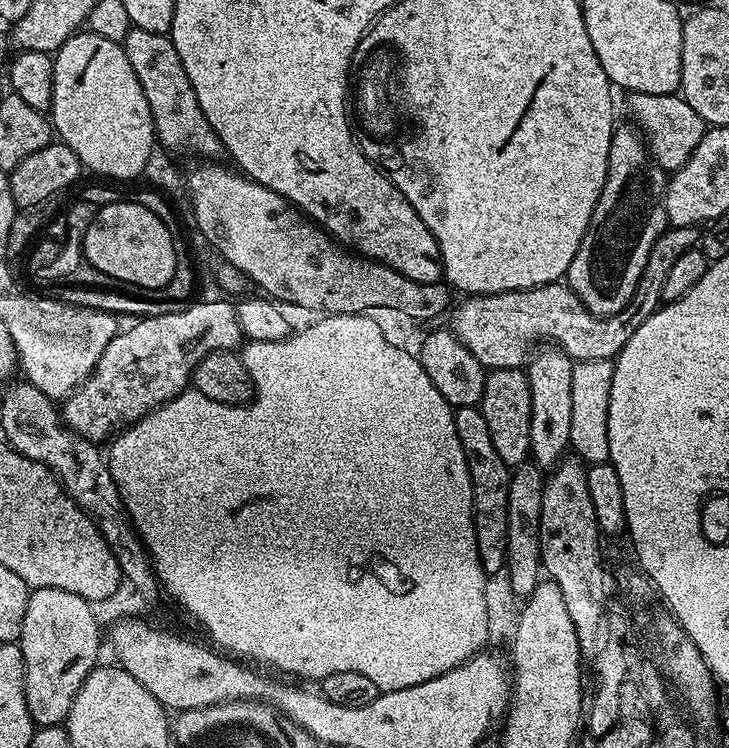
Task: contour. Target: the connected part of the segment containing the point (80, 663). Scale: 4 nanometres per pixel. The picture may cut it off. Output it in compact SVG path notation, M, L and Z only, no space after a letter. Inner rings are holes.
M34 588L28 593L18 643L24 659L26 702L33 723L39 727L55 728L67 721L85 678L98 667L100 624L92 608L93 601L70 594L70 590Z

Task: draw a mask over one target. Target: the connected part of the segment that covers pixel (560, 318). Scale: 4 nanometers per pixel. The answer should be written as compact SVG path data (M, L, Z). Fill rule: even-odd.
M669 227L656 241L650 250L650 258L646 258L646 266L638 278L638 286L634 290L632 299L622 310L618 310L612 316L596 316L586 305L574 294L567 283L557 282L555 284L543 284L537 288L523 288L517 292L499 292L489 296L468 296L460 305L455 305L451 313L452 324L450 331L460 339L465 346L478 358L478 362L485 370L493 368L518 368L521 367L533 355L534 349L541 342L547 342L555 346L560 351L565 352L572 361L578 360L612 360L626 346L626 342L654 314L657 308L661 307L664 295L662 286L666 286L666 277L670 275L670 270L686 250L697 247L698 232L696 228L674 228Z

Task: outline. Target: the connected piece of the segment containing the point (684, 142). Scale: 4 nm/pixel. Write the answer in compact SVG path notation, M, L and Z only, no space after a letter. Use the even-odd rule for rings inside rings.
M633 92L627 97L628 112L635 127L646 137L652 156L664 167L665 172L677 172L694 154L698 142L702 142L706 123L694 112L680 94L642 94ZM636 119L636 120L635 120Z

